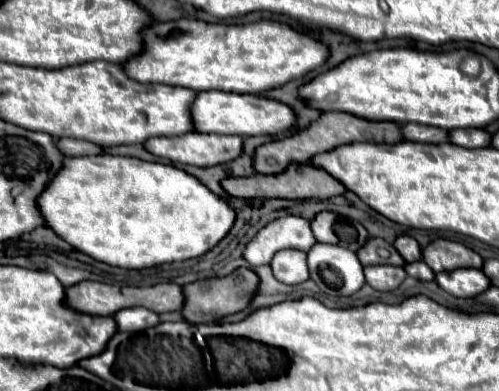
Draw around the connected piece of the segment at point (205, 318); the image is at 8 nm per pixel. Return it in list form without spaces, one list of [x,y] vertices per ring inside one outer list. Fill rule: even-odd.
[[[248,271],[244,277],[226,275],[226,277],[212,277],[212,279],[194,281],[190,285],[184,285],[186,303],[184,303],[182,315],[188,323],[194,323],[194,325],[214,323],[226,315],[232,315],[232,313],[246,309],[256,293],[258,293],[258,275],[254,271]]]

